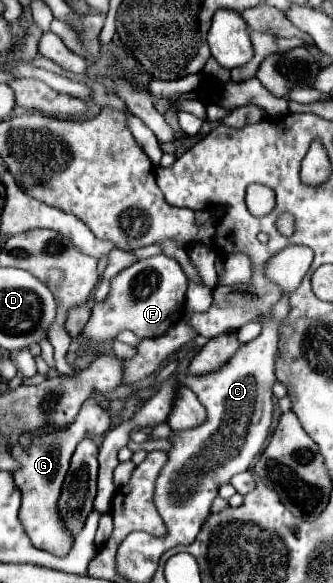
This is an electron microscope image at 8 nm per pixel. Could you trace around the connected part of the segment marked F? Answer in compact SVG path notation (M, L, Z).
M159 254L139 260L111 280L111 290L105 300L93 306L83 336L99 344L113 340L123 330L131 330L139 338L163 336L179 320L179 310L183 316L185 292L187 292L185 272L175 258Z

